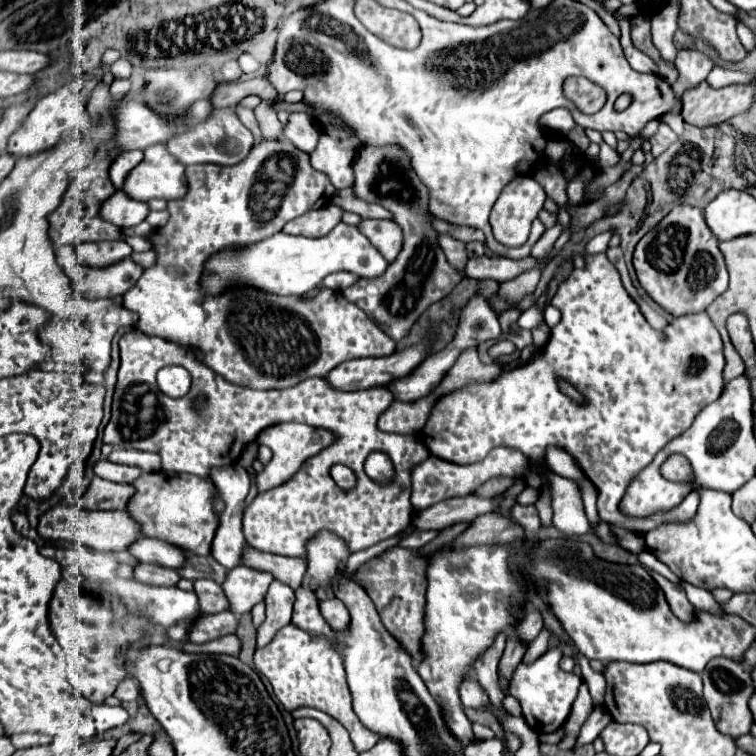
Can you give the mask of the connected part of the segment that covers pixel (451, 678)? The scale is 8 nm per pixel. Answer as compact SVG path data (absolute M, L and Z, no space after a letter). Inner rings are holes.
M511 545L451 549L433 555L427 567L427 633L423 637L427 657L417 667L417 673L421 673L429 693L439 701L449 731L463 745L469 745L475 737L471 721L463 713L457 687L469 675L473 661L493 643L495 635L513 621L509 607L523 597L509 573L507 559L511 553Z

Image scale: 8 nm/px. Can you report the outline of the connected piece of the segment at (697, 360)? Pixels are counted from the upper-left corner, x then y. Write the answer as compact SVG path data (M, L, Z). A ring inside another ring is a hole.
M605 253L587 255L585 267L573 269L559 285L551 305L555 305L563 317L551 329L547 343L525 365L501 371L493 383L473 383L439 399L437 409L433 409L433 419L429 419L429 425L421 431L419 439L427 445L431 455L463 465L483 461L491 449L501 445L521 451L529 463L541 467L547 447L559 447L575 459L577 467L597 487L599 517L609 525L645 535L665 523L687 523L697 513L697 495L689 495L675 509L655 513L647 519L623 517L623 513L617 513L617 505L625 495L629 481L653 461L659 449L689 429L695 415L707 403L719 399L723 391L723 343L709 315L683 315L673 319L663 331L655 331L625 291L617 269ZM557 377L563 377L579 389L585 403L575 403L565 395L559 389Z

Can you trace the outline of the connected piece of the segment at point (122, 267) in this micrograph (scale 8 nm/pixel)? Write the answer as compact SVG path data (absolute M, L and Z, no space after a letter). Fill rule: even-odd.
M131 257L107 269L87 269L71 261L65 265L65 273L71 277L71 285L77 297L103 299L117 297L131 289L135 281L141 277L143 267L137 265Z

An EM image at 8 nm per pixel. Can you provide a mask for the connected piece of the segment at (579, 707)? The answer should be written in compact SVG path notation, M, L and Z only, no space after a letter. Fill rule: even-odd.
M583 683L583 685L579 687L579 695L577 695L577 699L575 699L575 703L573 703L569 721L567 721L567 725L565 725L567 737L559 743L559 747L561 747L563 751L573 749L575 739L577 739L577 735L579 735L579 729L581 729L581 725L585 723L585 719L589 717L591 711L593 711L593 701L591 701L591 695L589 695L589 687L587 687L587 683Z

